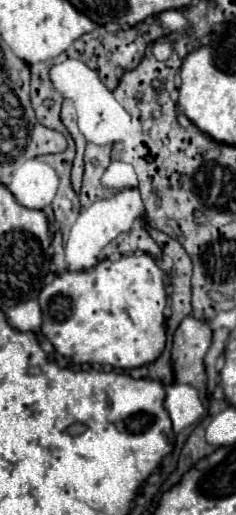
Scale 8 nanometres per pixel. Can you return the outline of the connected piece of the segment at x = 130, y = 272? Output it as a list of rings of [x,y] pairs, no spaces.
[[[122,255],[118,261],[104,259],[90,271],[64,271],[44,287],[38,295],[42,307],[42,335],[52,343],[56,353],[68,357],[72,365],[110,365],[116,369],[134,369],[144,367],[162,353],[166,343],[164,331],[164,307],[166,307],[166,289],[164,289],[164,271],[156,265],[154,257],[142,255]]]

